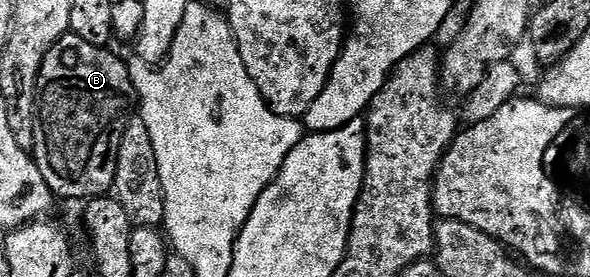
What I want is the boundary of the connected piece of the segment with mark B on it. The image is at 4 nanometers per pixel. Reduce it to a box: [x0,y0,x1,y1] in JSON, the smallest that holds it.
[33,33,137,200]

